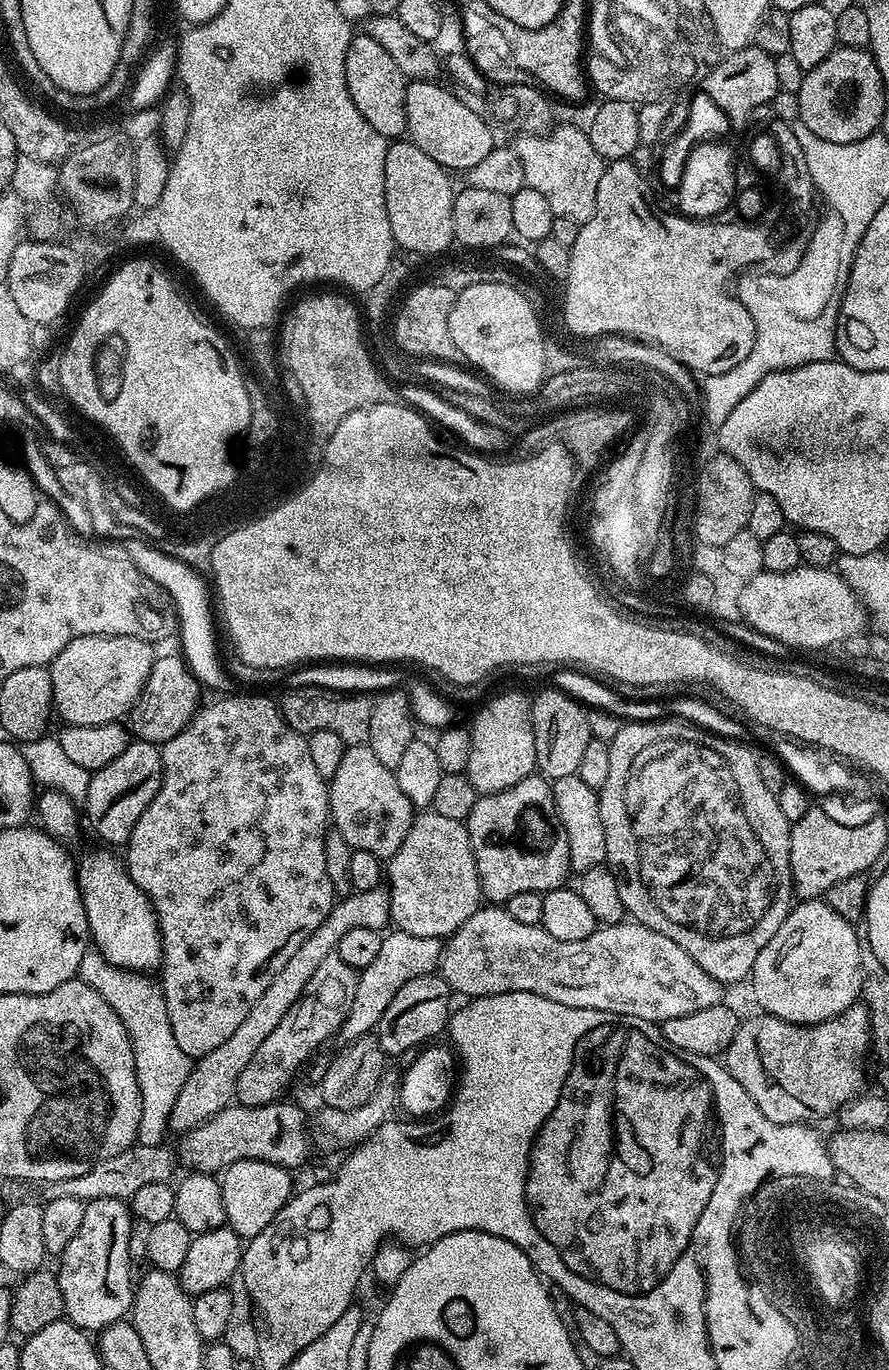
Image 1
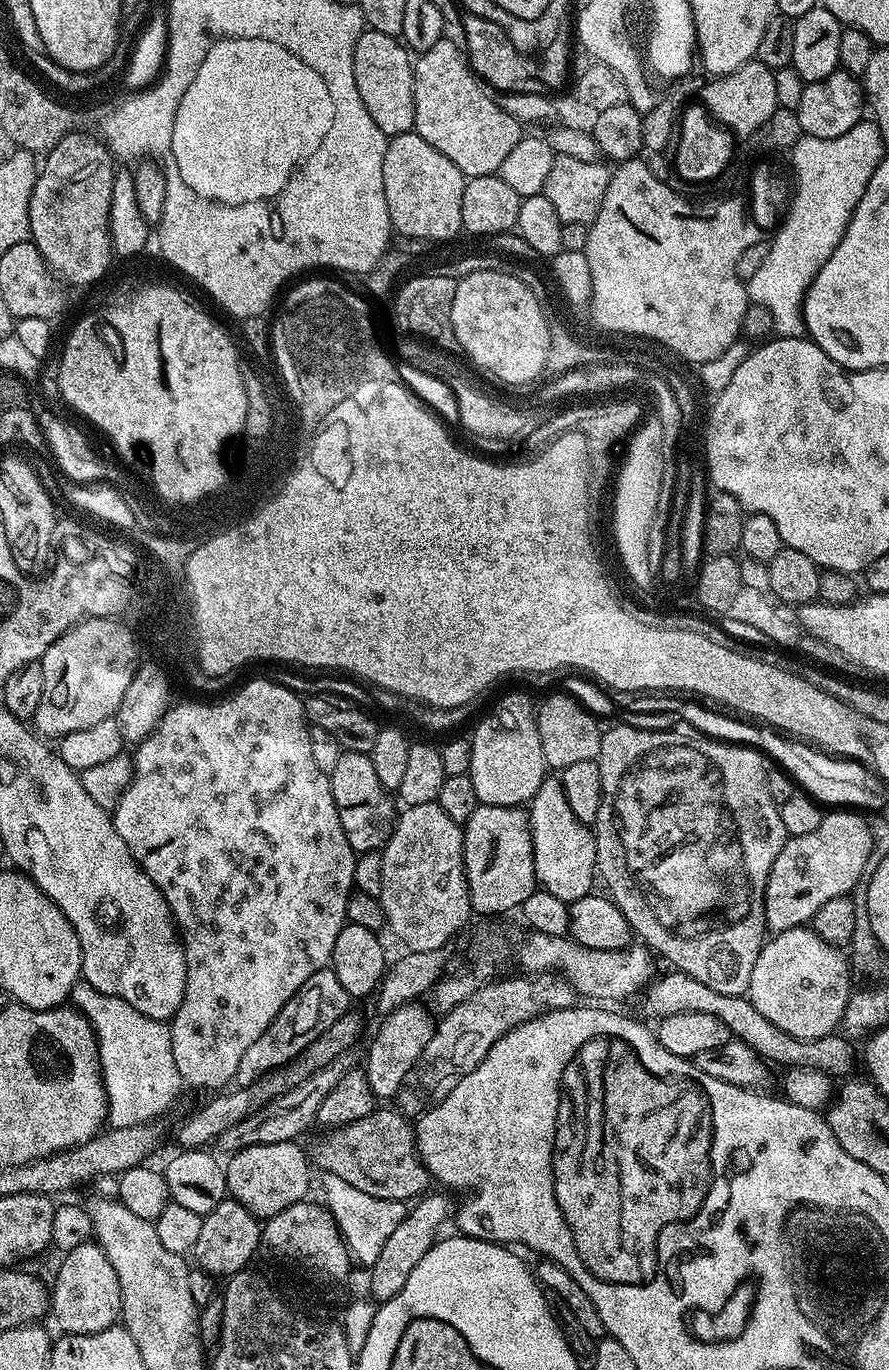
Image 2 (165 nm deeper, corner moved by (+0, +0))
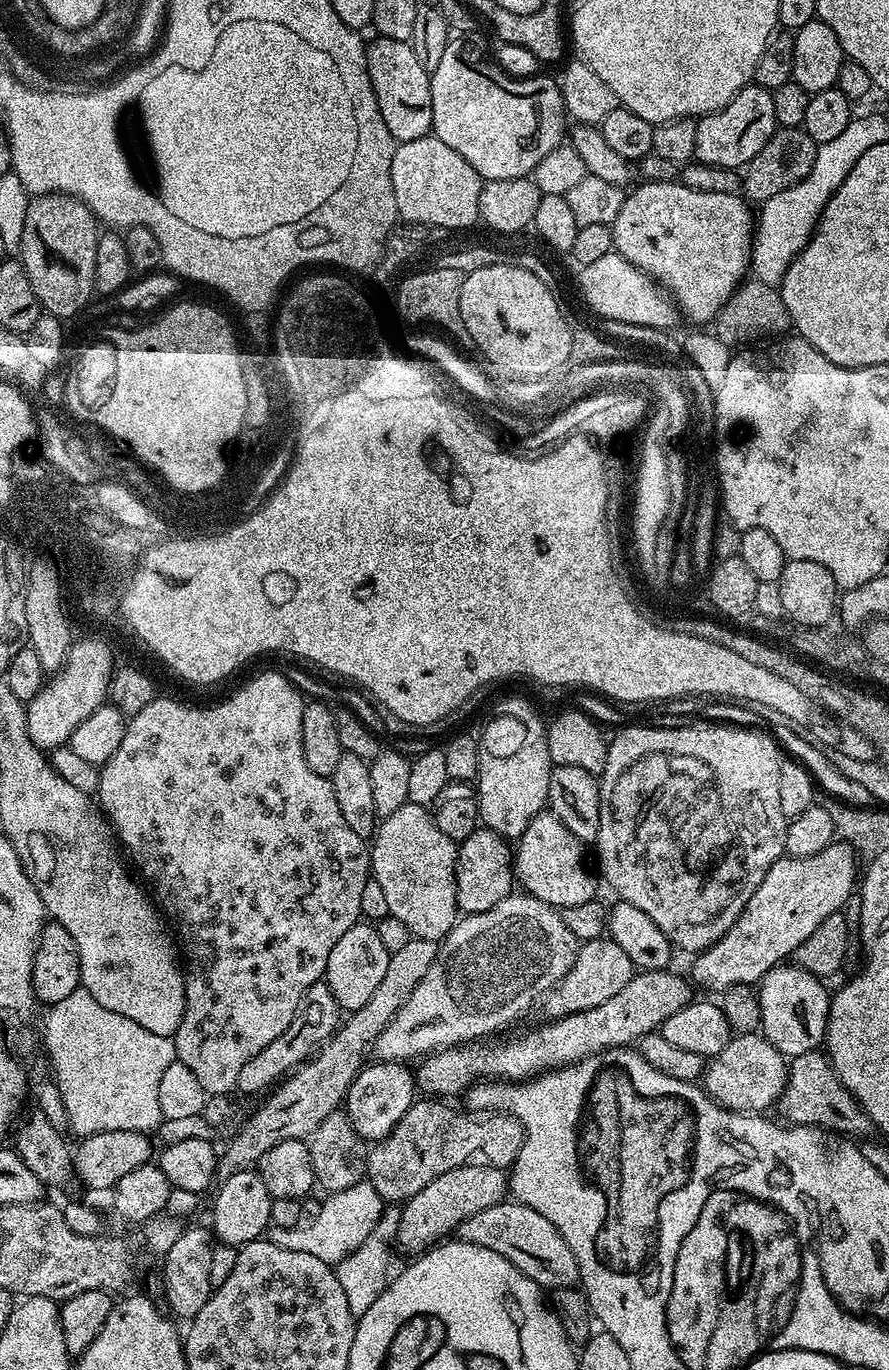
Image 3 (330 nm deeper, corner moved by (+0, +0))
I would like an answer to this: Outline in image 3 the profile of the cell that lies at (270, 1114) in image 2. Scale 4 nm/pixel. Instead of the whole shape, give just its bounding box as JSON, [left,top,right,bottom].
[374,894,578,1062]

